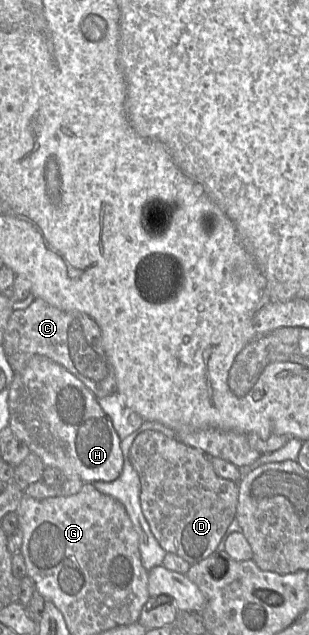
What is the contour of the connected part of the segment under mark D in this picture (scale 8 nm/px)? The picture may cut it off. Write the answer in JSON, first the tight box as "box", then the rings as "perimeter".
{"box":[129,431,238,565],"perimeter":[[[160,431],[140,432],[131,445],[129,460],[139,475],[143,515],[160,546],[165,551],[183,558],[190,565],[199,563],[212,554],[235,518],[238,482],[218,476],[209,458],[201,450],[186,445],[175,437],[169,438]]]}

